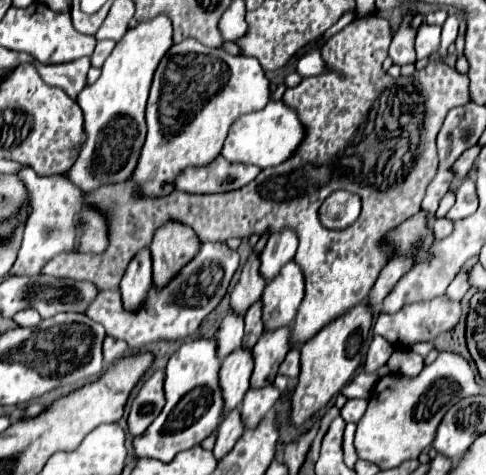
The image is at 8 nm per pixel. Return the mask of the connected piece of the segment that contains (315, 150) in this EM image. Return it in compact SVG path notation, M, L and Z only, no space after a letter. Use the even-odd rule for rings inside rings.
M367 16L355 18L349 26L345 26L339 34L329 38L321 48L321 58L327 64L327 72L319 76L303 78L299 86L287 88L283 94L285 106L293 108L305 128L305 138L293 158L285 160L277 168L261 170L259 176L249 182L247 186L223 194L205 194L195 196L187 192L175 190L165 198L137 198L133 182L119 182L113 186L105 186L95 192L87 192L89 204L105 210L111 216L109 228L109 248L103 254L59 254L57 258L49 260L43 274L55 278L69 278L69 280L89 280L97 284L99 290L117 290L119 282L137 254L143 248L149 248L157 228L167 222L183 222L195 230L201 242L227 242L229 238L249 238L253 234L263 236L265 232L275 234L285 228L291 228L299 236L299 248L295 254L295 264L301 268L305 278L305 298L299 306L299 312L291 326L289 346L305 344L311 340L321 328L329 322L337 320L357 304L365 302L373 282L377 280L379 270L385 266L385 258L381 258L381 250L377 250L377 238L391 230L393 226L401 224L405 218L417 214L421 210L421 202L429 182L435 178L439 168L439 156L435 138L445 120L447 112L455 106L469 104L469 76L457 72L455 68L447 66L441 60L431 60L423 70L417 70L409 78L391 78L383 68L383 60L393 38L391 26L381 16ZM383 96L383 114L373 112L377 100ZM335 190L351 190L361 196L363 210L357 218L355 226L345 230L325 230L319 222L319 206L323 200Z

